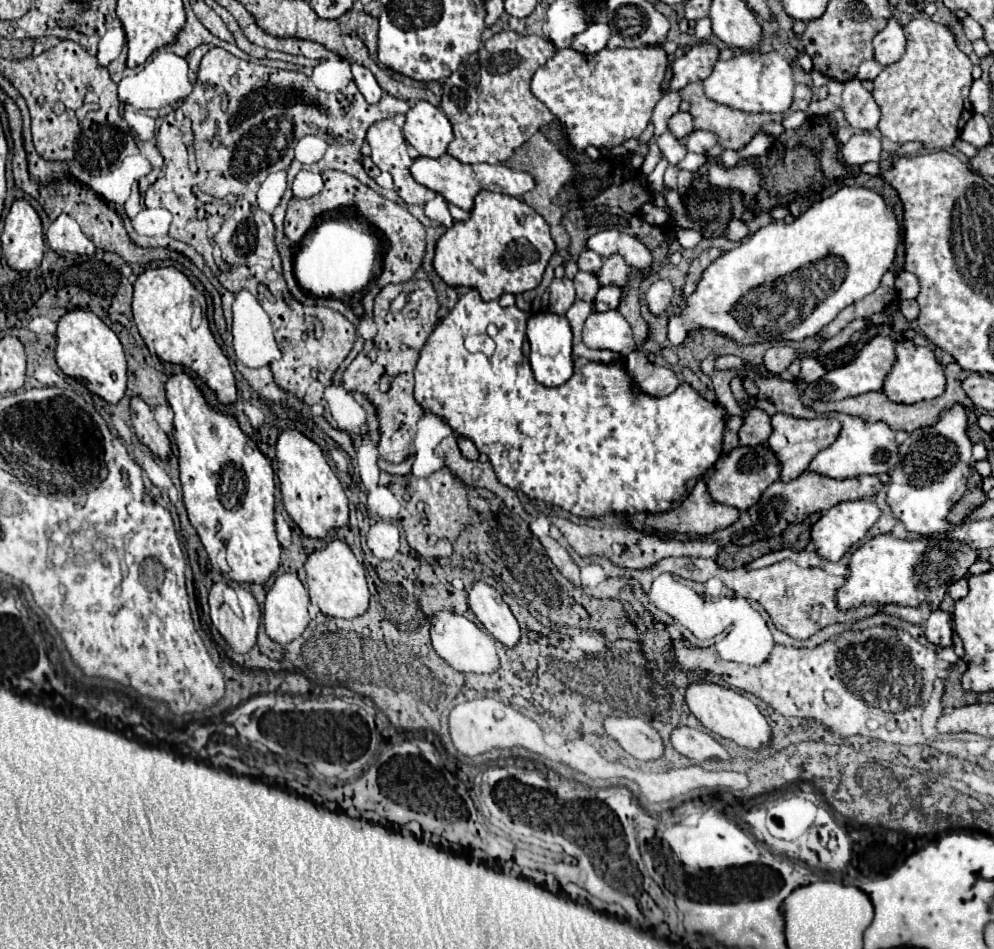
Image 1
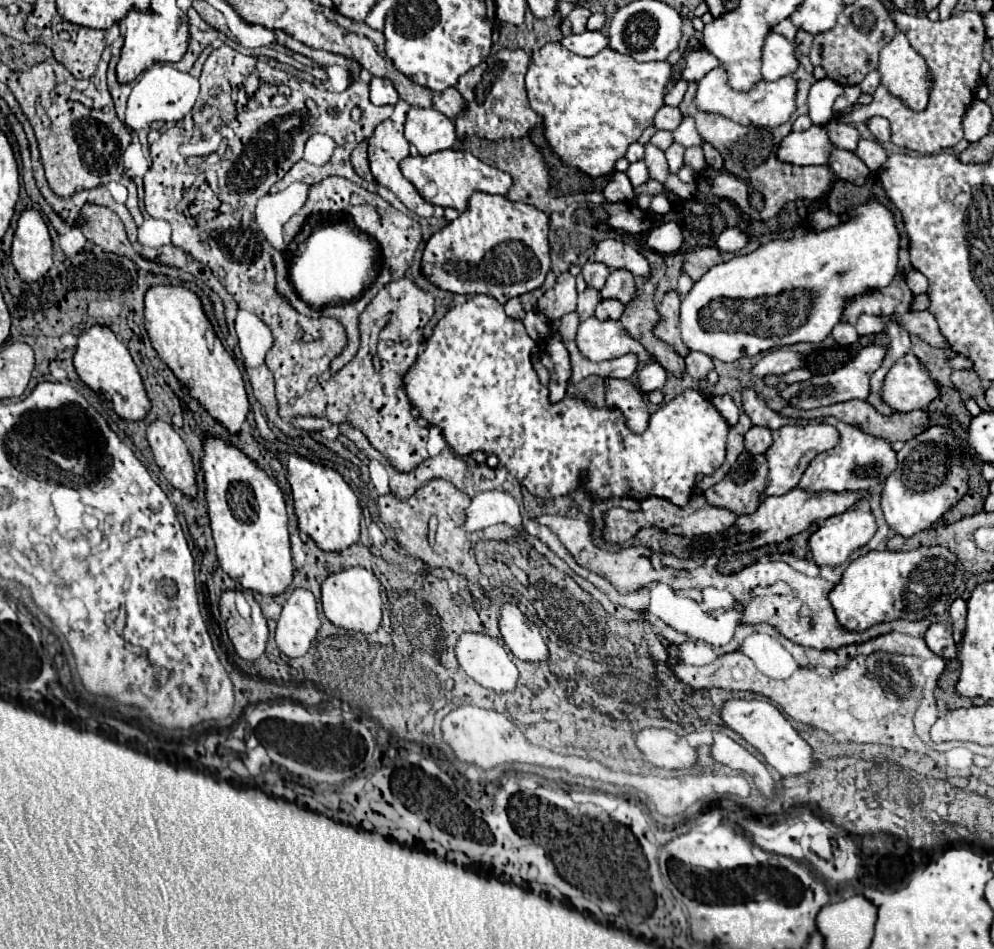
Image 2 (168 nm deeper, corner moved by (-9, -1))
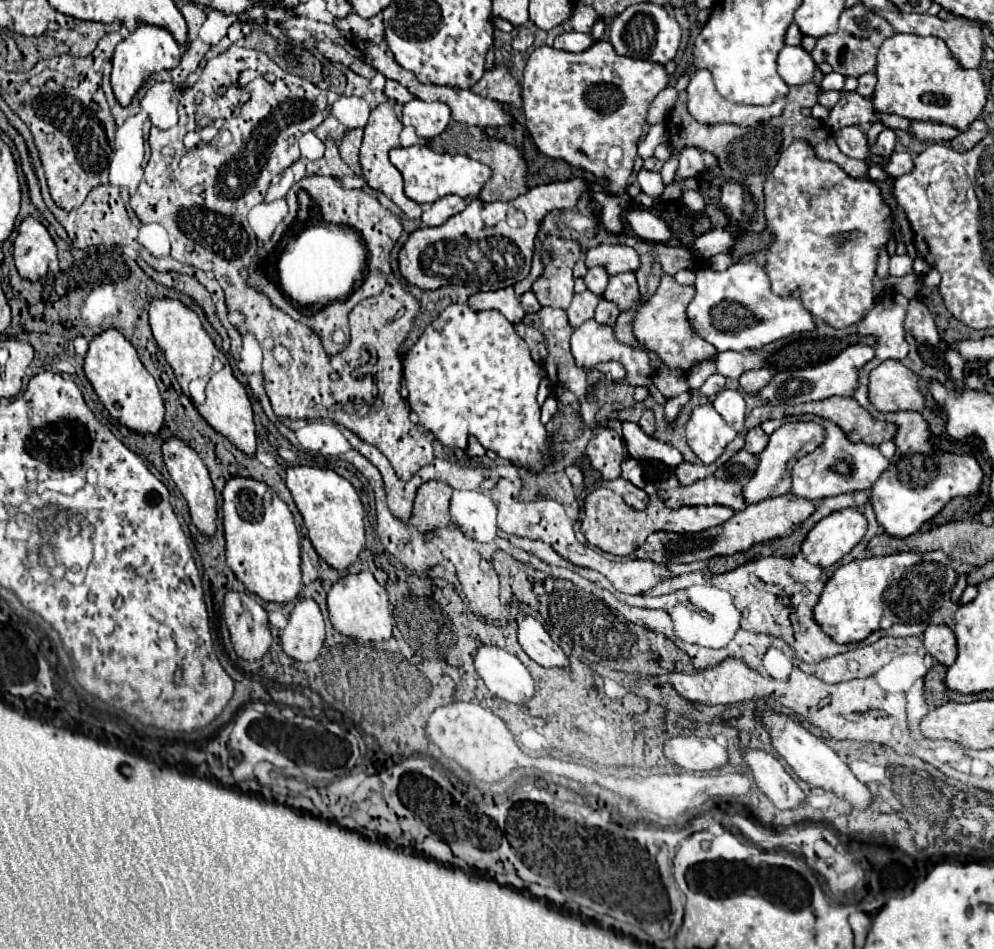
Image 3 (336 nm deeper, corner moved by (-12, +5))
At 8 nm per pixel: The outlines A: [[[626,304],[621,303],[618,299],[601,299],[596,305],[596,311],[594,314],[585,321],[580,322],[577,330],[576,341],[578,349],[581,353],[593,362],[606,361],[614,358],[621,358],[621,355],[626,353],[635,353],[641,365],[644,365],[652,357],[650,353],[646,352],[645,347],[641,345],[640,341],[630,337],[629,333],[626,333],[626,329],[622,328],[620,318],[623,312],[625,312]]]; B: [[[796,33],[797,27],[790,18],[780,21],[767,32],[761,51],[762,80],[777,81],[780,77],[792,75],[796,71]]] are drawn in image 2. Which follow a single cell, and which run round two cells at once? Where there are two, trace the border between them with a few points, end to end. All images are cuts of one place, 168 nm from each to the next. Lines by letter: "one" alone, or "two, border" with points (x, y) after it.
A: two, border (592, 315), (599, 320), (608, 318), (619, 320)
B: two, border (771, 30), (782, 34), (793, 42)

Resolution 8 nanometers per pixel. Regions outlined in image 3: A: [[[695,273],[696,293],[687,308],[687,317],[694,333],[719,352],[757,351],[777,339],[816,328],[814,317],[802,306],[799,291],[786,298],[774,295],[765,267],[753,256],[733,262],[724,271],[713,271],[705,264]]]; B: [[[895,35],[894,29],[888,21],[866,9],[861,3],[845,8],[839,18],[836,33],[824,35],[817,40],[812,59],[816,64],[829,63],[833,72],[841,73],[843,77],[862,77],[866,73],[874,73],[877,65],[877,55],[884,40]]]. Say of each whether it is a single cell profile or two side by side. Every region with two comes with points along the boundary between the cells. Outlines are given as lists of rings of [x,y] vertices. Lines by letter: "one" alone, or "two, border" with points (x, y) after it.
A: one
B: one

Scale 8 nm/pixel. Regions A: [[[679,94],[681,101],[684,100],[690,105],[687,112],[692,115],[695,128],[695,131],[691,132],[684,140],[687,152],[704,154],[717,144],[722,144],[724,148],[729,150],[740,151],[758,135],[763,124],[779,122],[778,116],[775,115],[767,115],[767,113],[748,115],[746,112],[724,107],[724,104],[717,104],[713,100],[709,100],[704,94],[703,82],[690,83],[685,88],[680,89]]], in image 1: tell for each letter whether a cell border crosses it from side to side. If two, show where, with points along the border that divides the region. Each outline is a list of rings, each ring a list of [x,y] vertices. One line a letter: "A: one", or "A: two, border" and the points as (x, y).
A: two, border (695, 130), (710, 131), (715, 136), (717, 143)

